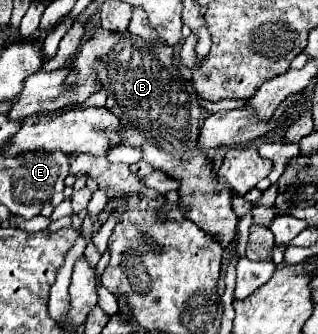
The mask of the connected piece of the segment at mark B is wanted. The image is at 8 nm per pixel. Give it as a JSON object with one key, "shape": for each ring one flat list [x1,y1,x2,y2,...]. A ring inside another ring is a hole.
{"shape":[[98,28,94,36,82,44,72,62,74,72,68,76,68,84,80,84,88,74,92,74,92,70,98,72,98,78,108,92,106,108,120,118,124,144,140,148,144,160,156,166,156,170,164,170,180,180,182,190,198,192,200,202,190,204,190,220,208,234,218,236,220,244,228,248,236,240,238,224,238,216,232,210,232,190,218,186,212,176,212,160,206,152,198,150,202,108,198,106,194,86,180,76,172,58,174,54,170,46,152,46,130,32,108,34,108,30]]}

